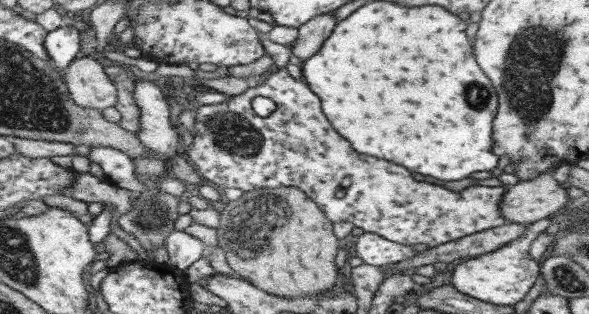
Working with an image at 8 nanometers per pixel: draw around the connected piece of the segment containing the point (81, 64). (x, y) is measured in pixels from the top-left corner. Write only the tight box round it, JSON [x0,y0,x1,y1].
[65,55,122,110]

